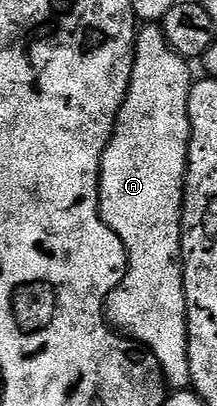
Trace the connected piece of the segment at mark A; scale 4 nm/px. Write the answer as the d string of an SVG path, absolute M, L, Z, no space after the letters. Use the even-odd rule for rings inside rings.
M146 22L137 29L134 38L134 65L132 66L130 88L126 92L122 109L118 111L118 121L114 123L114 132L111 134L108 146L102 155L102 183L98 185L98 206L102 221L115 232L120 238L120 242L124 242L128 257L124 278L108 294L104 315L119 333L133 338L157 358L162 367L162 376L166 380L167 389L170 390L186 390L191 387L190 363L188 362L188 326L186 325L186 291L184 290L184 274L182 273L182 195L186 193L186 163L190 149L188 98L190 97L192 83L190 68L186 64L189 63L177 52L170 49L170 43L166 41L166 35L163 34L157 23Z

